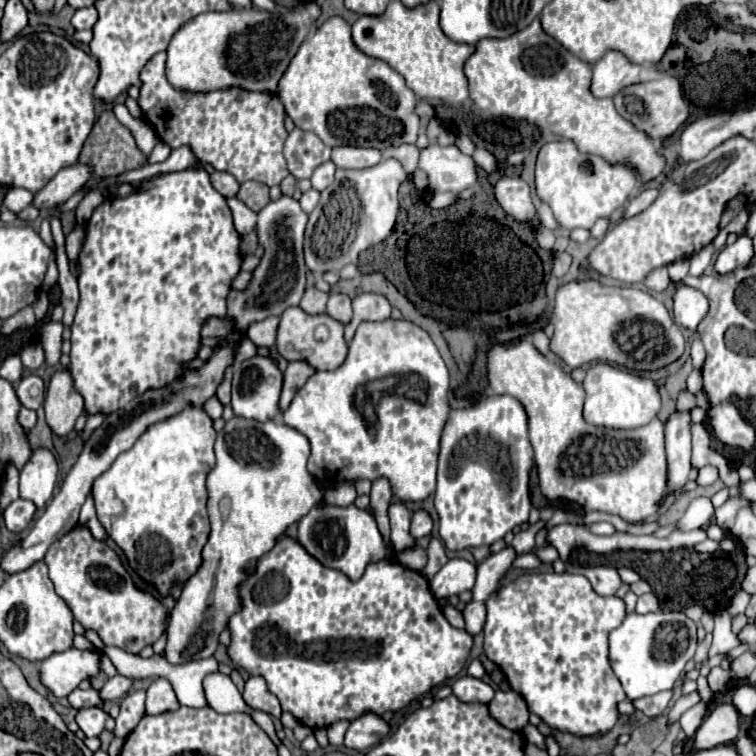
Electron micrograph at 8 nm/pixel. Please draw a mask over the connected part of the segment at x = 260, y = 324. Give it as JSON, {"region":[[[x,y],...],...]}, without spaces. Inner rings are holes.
{"region":[[[266,317],[248,327],[248,339],[258,347],[272,347],[276,343],[276,329],[280,317]]]}

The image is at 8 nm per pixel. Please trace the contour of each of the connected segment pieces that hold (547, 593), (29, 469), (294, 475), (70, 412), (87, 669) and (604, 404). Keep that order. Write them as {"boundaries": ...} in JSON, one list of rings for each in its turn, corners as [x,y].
{"boundaries":[[[[524,573],[504,583],[486,599],[484,653],[506,675],[512,691],[538,715],[550,729],[572,733],[576,737],[600,737],[612,731],[620,713],[618,703],[626,699],[620,681],[608,663],[608,633],[626,617],[626,605],[620,597],[598,595],[584,575],[574,573]]],[[[36,449],[32,459],[20,471],[20,499],[32,501],[42,509],[56,487],[58,465],[48,449]]],[[[232,417],[230,421],[226,421],[216,439],[216,467],[208,475],[208,513],[212,531],[202,551],[204,563],[200,571],[192,579],[188,579],[180,599],[174,605],[166,643],[168,663],[178,665],[214,655],[220,631],[228,627],[228,617],[240,609],[238,585],[244,581],[246,573],[254,569],[256,561],[274,547],[274,543],[280,535],[284,535],[290,523],[300,521],[316,503],[322,501],[322,485],[316,483],[316,479],[312,479],[312,475],[308,473],[306,459],[308,439],[304,439],[300,431],[292,431],[292,427],[284,427],[284,423],[258,423],[242,417]]],[[[58,371],[50,379],[44,411],[48,427],[58,437],[66,437],[74,429],[76,419],[84,411],[84,399],[80,399],[80,395],[74,391],[68,371]]],[[[72,647],[64,653],[50,655],[40,663],[40,681],[56,697],[66,697],[80,681],[94,677],[98,669],[100,657],[96,653]]],[[[598,363],[594,367],[590,367],[586,371],[586,379],[582,381],[584,393],[586,393],[586,401],[584,401],[584,419],[592,425],[598,427],[606,427],[606,429],[636,429],[642,427],[646,423],[650,423],[658,409],[660,409],[660,395],[658,395],[658,387],[654,385],[654,381],[650,379],[640,379],[628,371],[622,371],[618,367],[606,365],[606,363]]]]}

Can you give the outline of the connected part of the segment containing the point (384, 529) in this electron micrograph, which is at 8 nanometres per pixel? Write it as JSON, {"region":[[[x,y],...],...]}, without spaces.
{"region":[[[378,479],[376,483],[372,483],[370,509],[372,509],[372,515],[378,523],[378,529],[384,535],[384,539],[388,539],[388,535],[390,535],[390,525],[388,525],[390,501],[392,501],[392,491],[388,491],[388,483],[384,483],[384,479]]]}

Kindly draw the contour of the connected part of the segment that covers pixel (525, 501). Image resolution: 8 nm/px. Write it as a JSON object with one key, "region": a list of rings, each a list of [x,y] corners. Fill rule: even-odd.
{"region":[[[492,395],[476,407],[450,411],[440,443],[438,483],[434,507],[440,519],[440,539],[450,551],[462,551],[500,541],[516,525],[528,521],[532,503],[528,495],[528,475],[534,465],[534,451],[528,441],[528,415],[524,405],[510,395]]]}

